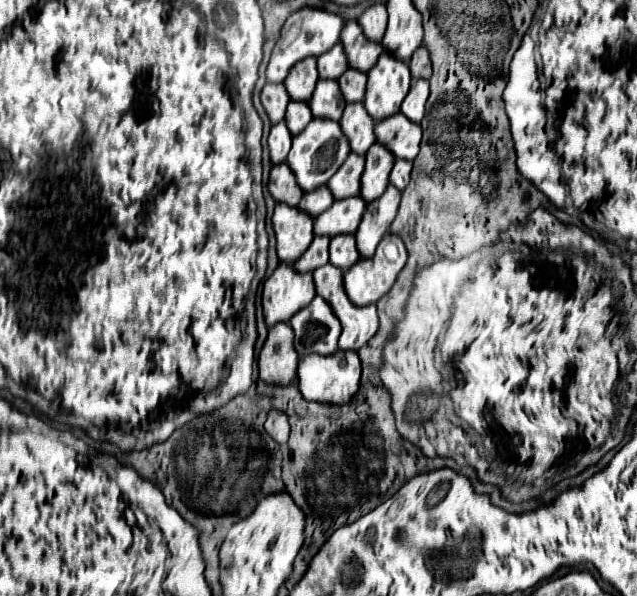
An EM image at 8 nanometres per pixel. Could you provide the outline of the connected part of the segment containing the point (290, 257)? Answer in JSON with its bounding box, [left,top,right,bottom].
[272,204,314,264]

